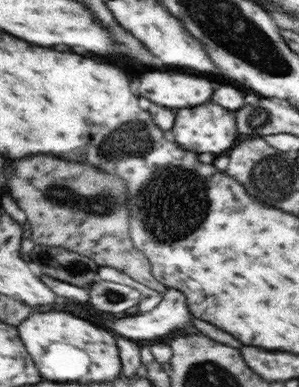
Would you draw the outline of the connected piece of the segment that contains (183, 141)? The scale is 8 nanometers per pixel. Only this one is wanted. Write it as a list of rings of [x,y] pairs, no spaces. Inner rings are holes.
[[[214,103],[178,111],[172,135],[180,148],[192,153],[222,153],[236,141],[234,113]]]

